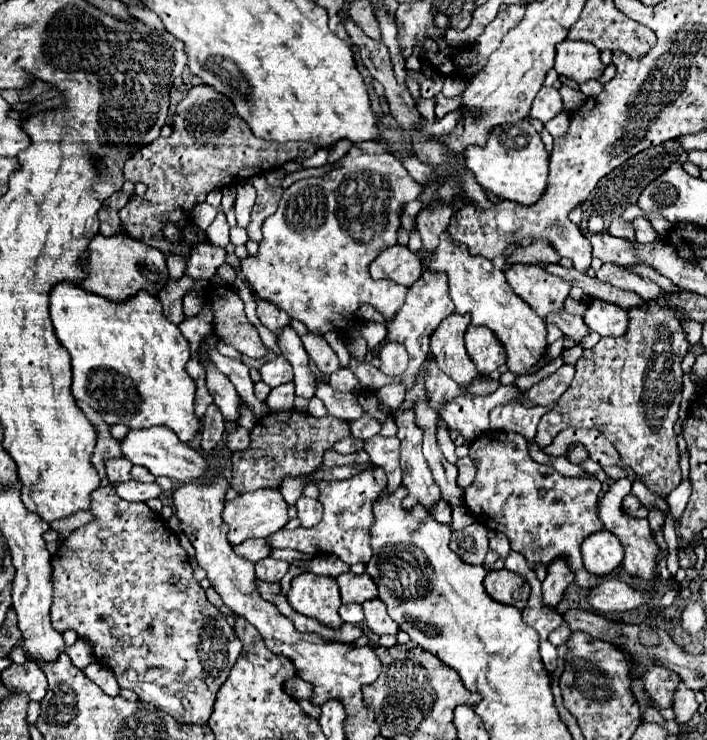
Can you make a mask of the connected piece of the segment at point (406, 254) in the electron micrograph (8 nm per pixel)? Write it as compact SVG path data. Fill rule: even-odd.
M390 246L370 264L370 276L374 280L392 280L410 288L422 276L422 262L406 246Z

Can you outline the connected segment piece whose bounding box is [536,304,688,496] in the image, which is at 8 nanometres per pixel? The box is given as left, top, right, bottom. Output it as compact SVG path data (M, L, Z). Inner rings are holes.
M648 304L648 308L636 308L636 312L628 312L628 318L630 326L624 336L602 338L594 348L584 350L582 358L576 362L574 382L562 394L556 408L540 420L536 444L540 448L546 448L548 444L552 444L554 436L564 428L596 428L612 442L622 462L636 472L636 478L644 482L650 492L654 492L656 496L668 496L670 490L674 490L682 480L678 468L680 452L676 444L674 424L678 420L680 410L680 362L688 354L686 340L684 332L680 332L680 320L672 316L672 308L656 308L656 304Z

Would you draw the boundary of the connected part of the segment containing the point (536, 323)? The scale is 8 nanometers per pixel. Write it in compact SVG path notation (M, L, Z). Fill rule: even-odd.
M446 232L444 236L440 236L440 248L436 248L436 256L424 256L424 262L428 264L430 272L438 270L448 274L450 298L456 306L456 312L470 314L472 326L486 326L494 332L496 340L506 350L506 364L510 372L534 374L546 364L546 324L532 312L532 308L528 308L528 304L524 304L512 292L500 268L496 268L490 260L484 260L482 256L468 256L464 248L452 248L452 244L448 244Z

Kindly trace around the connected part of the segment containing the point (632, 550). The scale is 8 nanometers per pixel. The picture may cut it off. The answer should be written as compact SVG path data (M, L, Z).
M628 478L614 480L614 482L608 486L606 494L600 498L600 504L598 504L598 518L602 520L604 528L606 528L608 532L616 534L616 538L622 542L622 546L624 546L624 560L622 560L622 564L624 564L624 568L628 568L628 572L636 574L636 576L638 576L642 582L646 582L646 584L656 584L656 586L660 586L660 584L670 584L672 578L670 578L670 574L668 574L668 570L666 570L666 560L662 560L662 562L656 564L658 546L656 546L656 542L654 542L654 538L652 538L648 520L632 518L632 516L628 516L628 514L622 510L622 500L624 500L624 496L630 494L630 490L632 490L632 482L630 482Z

